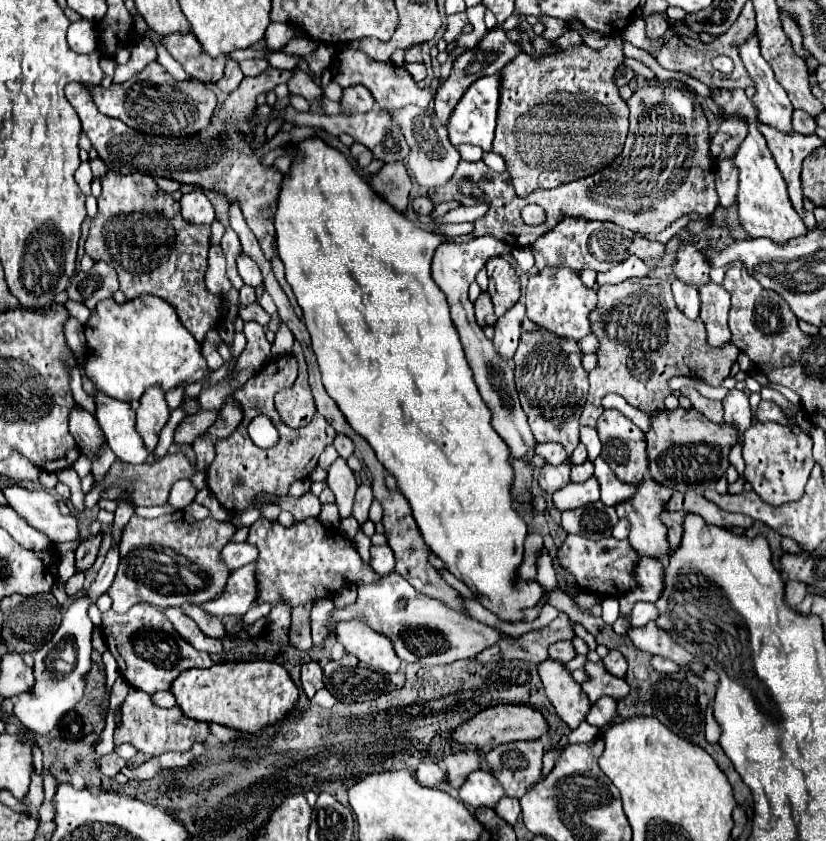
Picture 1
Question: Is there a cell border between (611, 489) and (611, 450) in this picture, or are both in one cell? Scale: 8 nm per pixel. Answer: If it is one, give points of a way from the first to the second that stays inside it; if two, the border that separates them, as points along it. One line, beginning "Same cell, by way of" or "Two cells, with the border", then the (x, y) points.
Two cells, with the border (601, 455), (608, 463), (608, 466), (610, 466), (611, 471), (622, 482), (636, 486)

